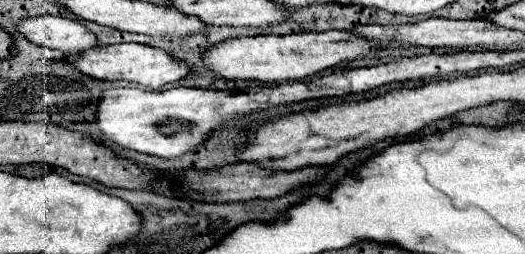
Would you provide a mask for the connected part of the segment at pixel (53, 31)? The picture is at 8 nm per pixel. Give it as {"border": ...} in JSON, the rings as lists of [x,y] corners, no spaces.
{"border":[[[34,16],[34,18],[24,18],[16,24],[16,30],[26,36],[26,40],[60,50],[62,54],[72,54],[72,52],[82,52],[84,48],[96,46],[94,34],[82,26],[78,20],[70,20],[64,16]]]}

